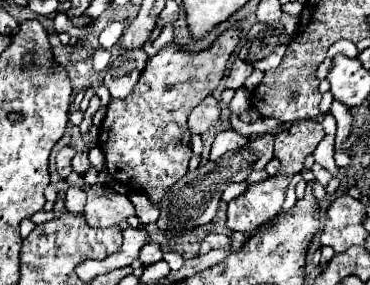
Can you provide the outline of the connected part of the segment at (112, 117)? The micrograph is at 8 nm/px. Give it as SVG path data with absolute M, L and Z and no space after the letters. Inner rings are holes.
M238 28L226 30L210 50L200 54L190 54L176 46L162 48L148 60L134 92L123 99L111 99L100 128L100 148L106 156L106 170L116 182L146 194L158 204L164 192L188 172L192 150L186 120L220 84L226 62L238 46L238 34Z

